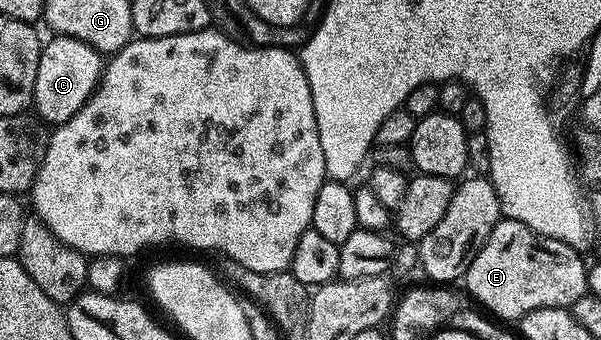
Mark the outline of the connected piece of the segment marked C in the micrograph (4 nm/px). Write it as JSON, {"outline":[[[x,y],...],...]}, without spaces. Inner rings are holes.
{"outline":[[[54,35],[49,39],[44,41],[39,58],[33,108],[46,125],[56,126],[70,120],[93,97],[93,92],[101,82],[103,56],[87,46],[87,42],[79,42],[70,36]]]}

